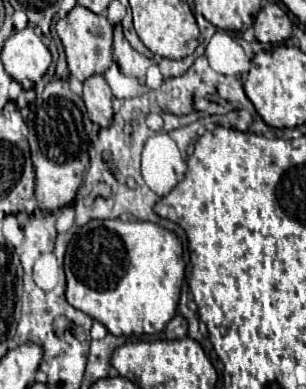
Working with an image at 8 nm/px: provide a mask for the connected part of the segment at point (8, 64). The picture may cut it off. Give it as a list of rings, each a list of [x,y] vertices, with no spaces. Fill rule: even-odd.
[[[27,26],[21,32],[15,32],[5,40],[1,60],[5,72],[23,86],[23,90],[31,90],[47,72],[51,64],[51,54],[43,44],[41,36]]]

